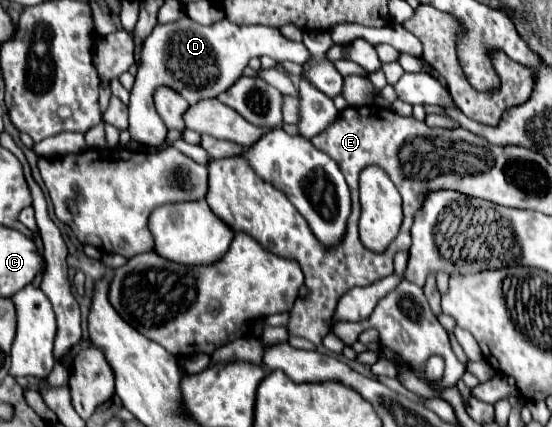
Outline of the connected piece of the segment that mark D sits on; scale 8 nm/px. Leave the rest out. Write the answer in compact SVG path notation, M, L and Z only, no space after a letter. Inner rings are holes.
M181 18L171 24L157 24L153 32L145 38L141 50L141 64L135 76L135 84L131 88L129 98L129 132L131 138L145 146L159 146L167 128L161 116L153 106L153 92L159 86L168 86L176 90L192 106L197 102L215 98L221 90L225 92L243 72L247 62L253 56L271 56L273 60L291 60L303 64L309 58L303 42L293 42L285 38L279 28L269 28L263 24L239 26L229 20L221 20L213 26L201 26L191 18ZM175 66L175 72L169 68ZM185 84L199 84L199 88L191 88Z

